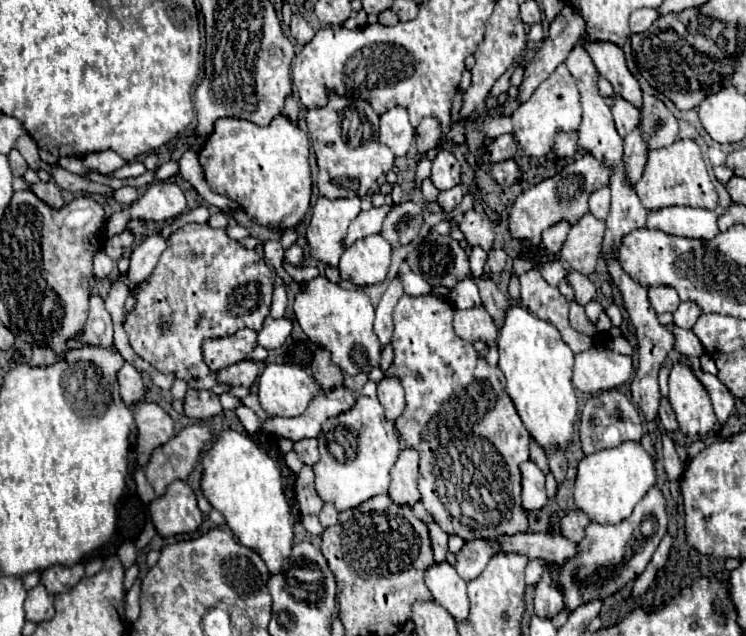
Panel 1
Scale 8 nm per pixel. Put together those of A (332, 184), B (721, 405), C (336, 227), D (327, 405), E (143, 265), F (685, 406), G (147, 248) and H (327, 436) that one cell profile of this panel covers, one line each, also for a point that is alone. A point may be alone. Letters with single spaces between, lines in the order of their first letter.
A
B
C
D
E G
F
H

